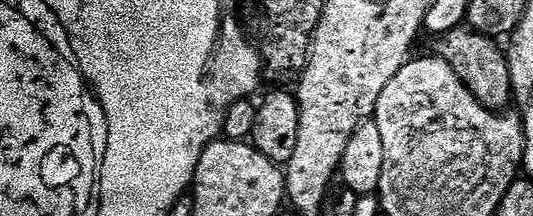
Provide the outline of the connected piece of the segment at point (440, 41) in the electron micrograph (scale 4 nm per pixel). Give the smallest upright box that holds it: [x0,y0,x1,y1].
[432,25,514,113]

